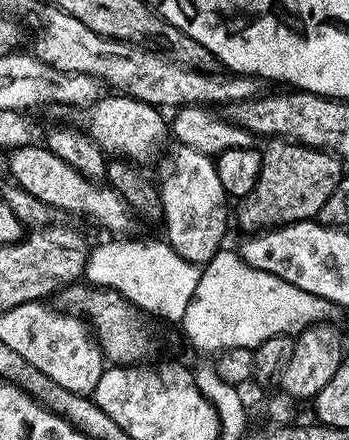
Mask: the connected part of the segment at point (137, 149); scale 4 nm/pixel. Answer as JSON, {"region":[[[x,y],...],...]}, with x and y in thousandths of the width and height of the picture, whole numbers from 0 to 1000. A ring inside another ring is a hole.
{"region":[[[298,216],[246,250],[244,300],[321,359],[390,370],[438,364],[453,352],[467,318],[481,318],[484,311],[484,284],[470,259],[447,241],[395,230],[387,220],[327,218]]]}

